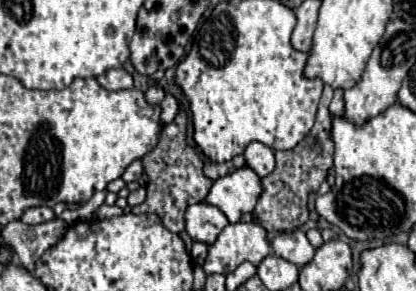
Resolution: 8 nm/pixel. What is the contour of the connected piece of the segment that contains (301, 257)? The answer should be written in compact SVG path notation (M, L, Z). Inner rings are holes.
M291 230L291 232L281 232L273 242L273 252L279 258L285 258L297 266L305 266L313 260L315 248L311 246L309 238L305 236L303 230Z

